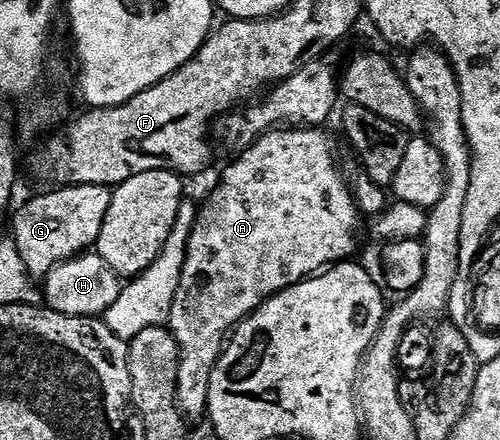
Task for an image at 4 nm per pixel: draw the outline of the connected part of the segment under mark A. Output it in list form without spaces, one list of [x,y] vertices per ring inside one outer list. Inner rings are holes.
[[[286,125],[281,129],[271,129],[253,140],[254,143],[235,163],[230,163],[222,171],[222,184],[210,195],[206,204],[201,204],[198,220],[194,222],[194,228],[188,241],[186,260],[184,261],[184,273],[180,277],[180,289],[176,289],[176,301],[172,301],[172,313],[168,329],[174,335],[178,343],[178,398],[176,400],[179,411],[187,420],[207,418],[208,389],[212,381],[212,369],[217,365],[218,358],[222,355],[224,344],[228,336],[237,328],[238,324],[248,315],[254,314],[266,300],[281,293],[285,287],[291,287],[309,279],[321,272],[327,265],[337,265],[349,260],[354,251],[354,235],[360,220],[360,208],[354,199],[351,184],[346,183],[338,163],[334,160],[334,143],[330,135],[318,125]]]

